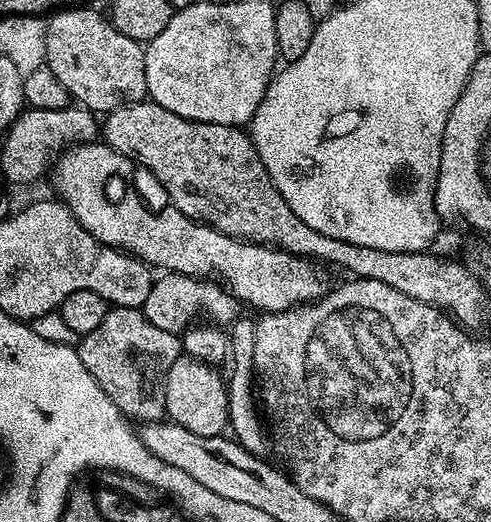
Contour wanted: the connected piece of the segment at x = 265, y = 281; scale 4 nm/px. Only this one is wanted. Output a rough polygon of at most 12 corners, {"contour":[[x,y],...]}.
{"contour":[[102,140],[53,163],[55,195],[96,241],[217,280],[275,314],[322,297],[311,259],[243,242],[169,204],[113,202],[127,158]]}

